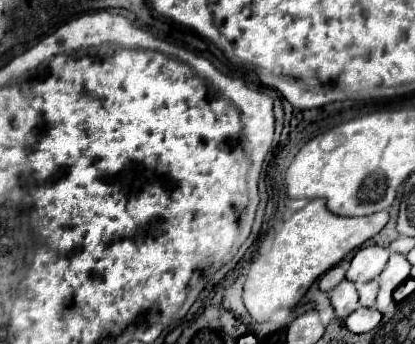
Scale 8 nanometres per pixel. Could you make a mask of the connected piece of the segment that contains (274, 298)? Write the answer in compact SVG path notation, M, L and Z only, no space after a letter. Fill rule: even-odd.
M310 200L302 210L294 212L288 222L284 222L272 248L252 262L242 294L248 314L256 322L268 322L272 312L280 308L294 308L320 274L336 266L348 252L376 236L386 222L388 212L362 218L342 218L326 210L326 200Z

